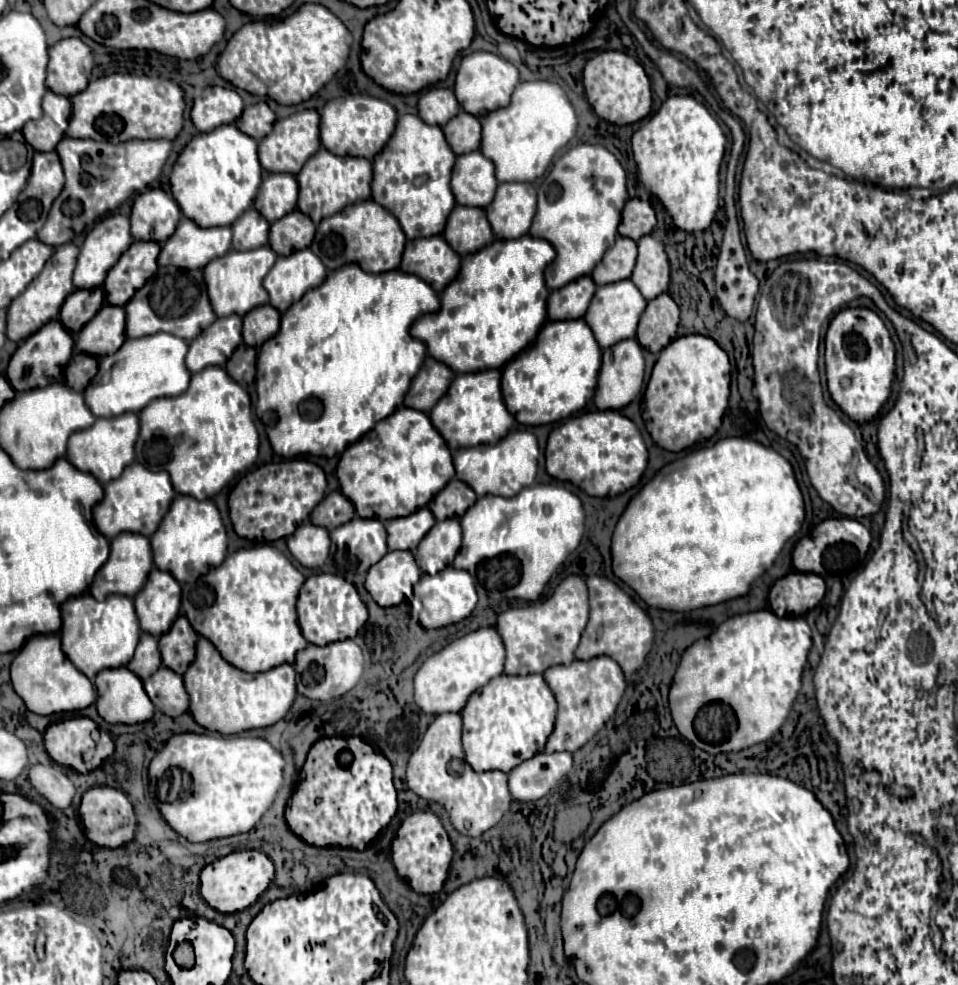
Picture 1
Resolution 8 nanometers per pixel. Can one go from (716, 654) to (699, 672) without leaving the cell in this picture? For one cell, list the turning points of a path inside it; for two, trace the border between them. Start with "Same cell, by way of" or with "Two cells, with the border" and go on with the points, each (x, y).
Same cell, by way of (711, 667)

